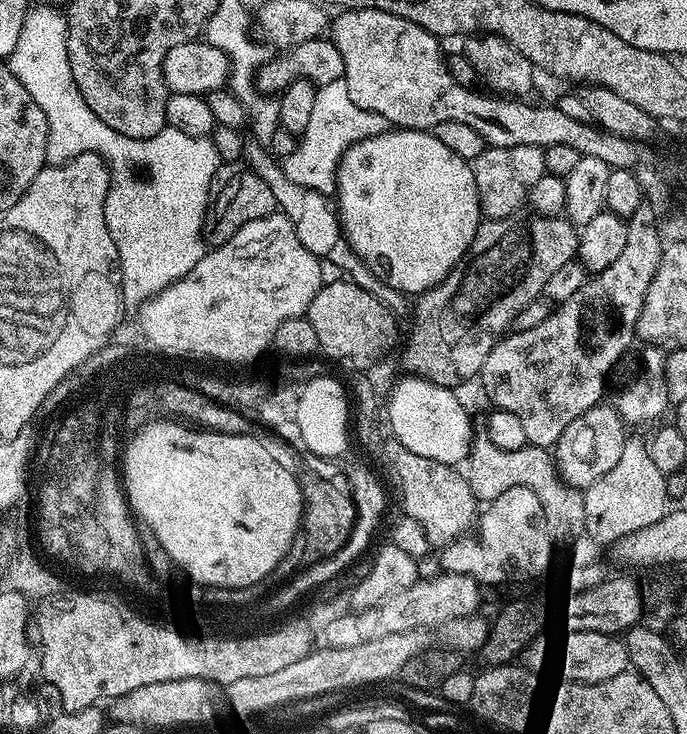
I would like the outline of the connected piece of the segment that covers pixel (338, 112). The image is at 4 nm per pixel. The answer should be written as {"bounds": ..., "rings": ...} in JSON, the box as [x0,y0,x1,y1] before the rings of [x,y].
{"bounds":[283,79,389,189],"rings":[[[343,79],[319,85],[314,94],[310,122],[298,136],[294,154],[283,157],[285,174],[304,188],[335,189],[336,167],[340,164],[344,151],[366,138],[389,131],[389,128],[388,120],[382,118],[382,114],[374,114],[370,110],[362,110],[362,106],[354,106],[350,90]]]}

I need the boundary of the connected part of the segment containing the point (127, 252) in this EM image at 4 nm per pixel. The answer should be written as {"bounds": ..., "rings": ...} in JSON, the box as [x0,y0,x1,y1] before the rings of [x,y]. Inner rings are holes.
{"bounds":[6,4,222,302],"rings":[[[40,4],[29,7],[28,15],[24,18],[22,26],[22,34],[18,38],[18,46],[14,46],[14,50],[6,57],[8,68],[14,74],[14,78],[18,78],[18,82],[22,82],[22,86],[26,86],[26,91],[30,93],[30,98],[34,98],[34,102],[38,102],[38,106],[42,106],[42,110],[46,114],[46,122],[48,123],[48,141],[46,142],[46,161],[49,165],[64,164],[67,160],[72,160],[78,154],[83,152],[97,152],[105,164],[110,169],[110,179],[108,182],[108,193],[106,194],[106,202],[104,203],[104,217],[106,218],[106,226],[110,230],[110,234],[114,238],[114,246],[118,250],[118,258],[120,259],[120,292],[126,294],[126,302],[142,302],[149,300],[152,296],[156,296],[163,288],[180,280],[190,270],[194,270],[194,266],[205,254],[206,245],[200,237],[200,231],[205,231],[206,217],[208,214],[208,206],[210,203],[210,193],[212,190],[212,179],[214,174],[220,169],[222,157],[220,152],[211,143],[211,139],[203,136],[191,136],[190,134],[182,134],[182,130],[177,128],[165,127],[158,134],[154,134],[148,140],[135,140],[134,138],[126,138],[126,134],[118,134],[118,130],[114,130],[110,126],[106,126],[106,122],[102,122],[102,118],[98,118],[98,114],[94,114],[94,110],[90,110],[90,106],[86,106],[86,102],[82,98],[82,94],[78,90],[78,86],[74,82],[74,78],[70,74],[70,62],[68,61],[68,51],[66,50],[66,34],[68,33],[68,18],[63,11],[60,12],[56,8],[51,8],[48,4]],[[141,164],[148,171],[148,180],[139,180],[136,177],[136,167]]]}

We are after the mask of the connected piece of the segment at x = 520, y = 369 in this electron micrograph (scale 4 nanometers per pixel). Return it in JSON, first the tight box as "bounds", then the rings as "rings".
{"bounds":[478,202,662,449],"rings":[[[647,202],[638,206],[634,214],[627,217],[626,246],[618,259],[610,262],[606,270],[595,273],[578,290],[578,294],[570,294],[568,300],[553,307],[544,322],[521,332],[509,331],[496,341],[496,345],[486,354],[486,362],[478,377],[478,384],[493,400],[496,408],[515,414],[518,422],[522,422],[522,430],[526,433],[528,444],[534,447],[551,449],[558,438],[586,410],[605,399],[604,383],[612,372],[612,367],[624,356],[624,351],[631,346],[636,336],[636,323],[642,314],[642,302],[646,298],[646,290],[650,290],[650,278],[654,278],[654,270],[658,270],[662,239],[656,229],[658,217]]]}

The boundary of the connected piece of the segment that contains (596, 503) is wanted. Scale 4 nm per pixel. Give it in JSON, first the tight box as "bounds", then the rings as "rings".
{"bounds":[583,439,669,545],"rings":[[[625,439],[614,470],[583,493],[585,500],[585,533],[600,544],[615,545],[617,540],[654,526],[669,511],[668,476],[650,458],[650,450],[642,439]]]}

